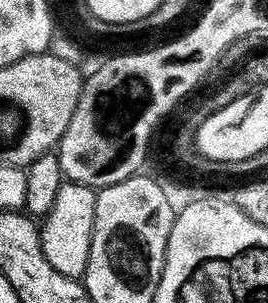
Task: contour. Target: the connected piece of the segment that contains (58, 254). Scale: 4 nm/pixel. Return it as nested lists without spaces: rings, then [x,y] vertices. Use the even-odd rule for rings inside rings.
[[[65,182],[60,185],[54,202],[48,207],[48,213],[42,218],[39,225],[40,241],[42,242],[42,254],[46,254],[46,262],[58,270],[63,276],[83,277],[88,259],[90,258],[90,238],[94,230],[94,206],[96,205],[97,189],[88,188],[85,184]]]

